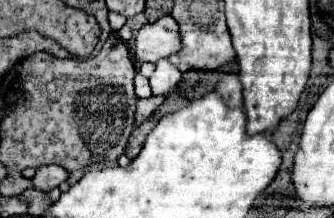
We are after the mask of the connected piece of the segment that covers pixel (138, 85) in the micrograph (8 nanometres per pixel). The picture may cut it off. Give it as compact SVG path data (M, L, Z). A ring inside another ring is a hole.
M141 74L135 76L135 94L137 98L149 98L151 96L151 88L149 88L149 80Z

